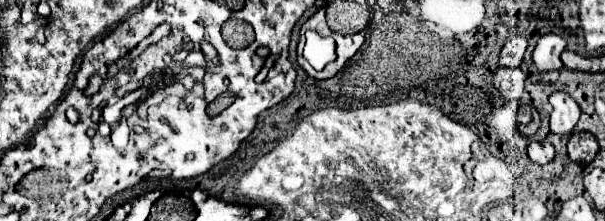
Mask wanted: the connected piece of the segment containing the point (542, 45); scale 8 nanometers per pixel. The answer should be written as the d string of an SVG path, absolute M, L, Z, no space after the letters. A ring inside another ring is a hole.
M546 34L538 40L534 48L534 64L538 70L560 70L562 60L560 54L566 48L566 40L558 34Z

